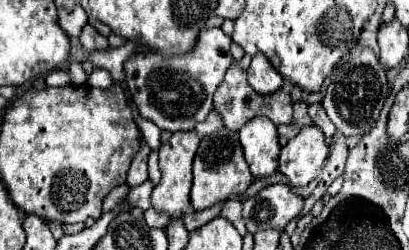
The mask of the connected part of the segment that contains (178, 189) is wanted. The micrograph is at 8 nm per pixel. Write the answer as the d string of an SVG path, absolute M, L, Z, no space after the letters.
M177 132L171 136L171 140L167 144L161 144L161 148L159 148L159 168L161 168L163 176L161 176L161 182L153 188L151 206L157 212L167 214L169 220L185 216L185 212L191 206L191 202L189 202L191 164L193 164L193 156L197 152L197 146L199 146L199 136L195 132Z

